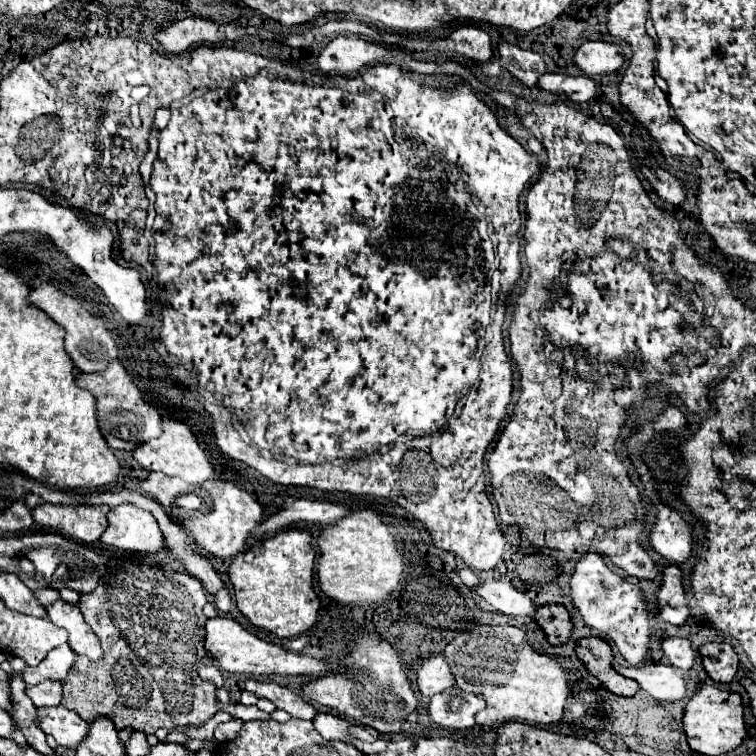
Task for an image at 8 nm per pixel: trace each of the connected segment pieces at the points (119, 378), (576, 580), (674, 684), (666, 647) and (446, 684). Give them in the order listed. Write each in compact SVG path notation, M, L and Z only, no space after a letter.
M112 361L110 367L102 373L82 373L76 377L78 387L90 391L98 399L98 423L100 431L108 441L110 449L134 449L154 439L162 433L162 415L160 411L142 399L142 393L132 383L130 375L122 367L120 361Z
M588 553L576 563L576 571L570 577L570 589L584 621L598 631L608 633L630 665L638 665L650 655L650 605L640 587L614 573L604 563L602 555Z
M614 651L614 669L628 677L638 681L638 685L648 691L654 699L658 701L680 701L686 697L686 681L684 677L670 665L642 665L642 667L628 667L622 659L616 659L620 655L616 655Z
M666 637L662 643L662 651L666 655L666 659L670 661L670 665L678 667L678 669L692 669L694 665L694 649L692 643L688 639L682 637Z
M434 655L434 657L428 657L420 663L418 689L424 697L432 697L440 691L452 689L454 685L456 685L456 681L454 681L454 675L452 675L450 665L444 659L444 655Z

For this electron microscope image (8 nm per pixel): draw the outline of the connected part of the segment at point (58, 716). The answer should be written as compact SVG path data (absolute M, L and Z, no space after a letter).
M62 705L58 707L40 707L38 709L38 723L42 729L58 741L62 747L76 749L82 739L86 739L90 725L82 721L82 717L76 711L70 711Z

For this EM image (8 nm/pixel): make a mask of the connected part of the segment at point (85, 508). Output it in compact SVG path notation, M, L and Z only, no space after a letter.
M42 503L32 511L32 517L38 525L82 543L94 543L104 533L104 505Z

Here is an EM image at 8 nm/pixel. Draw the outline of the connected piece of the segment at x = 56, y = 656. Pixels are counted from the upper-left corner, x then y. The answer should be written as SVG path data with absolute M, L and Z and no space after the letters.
M64 643L54 651L50 651L48 657L38 667L26 667L22 671L22 677L26 685L36 685L36 683L42 683L44 679L66 681L66 675L70 673L74 659L76 659L74 651L70 651L70 645Z

